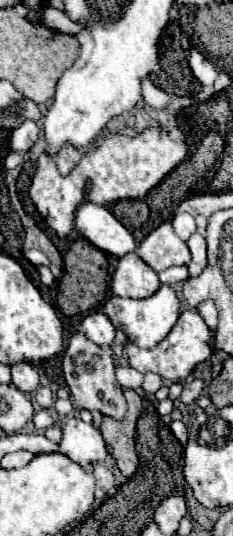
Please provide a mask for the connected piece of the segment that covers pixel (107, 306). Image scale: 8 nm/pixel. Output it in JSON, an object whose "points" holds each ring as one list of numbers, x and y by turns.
{"points":[[162,283,160,289,146,299,122,299,122,297,112,295,104,303,104,313,110,317,112,325,116,329,120,329,132,343,136,343,138,347,150,349,150,347,158,345,176,325,176,321,180,317,180,301,178,301,174,289,166,283]]}

